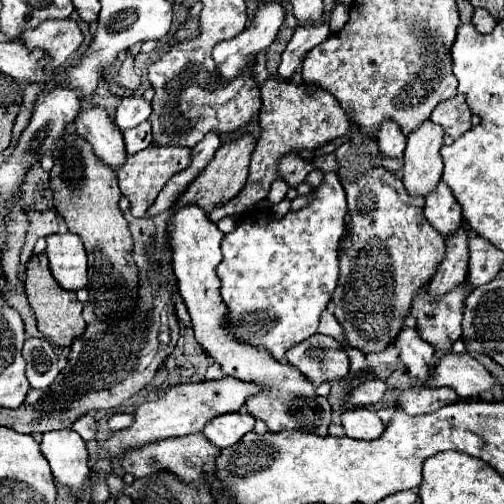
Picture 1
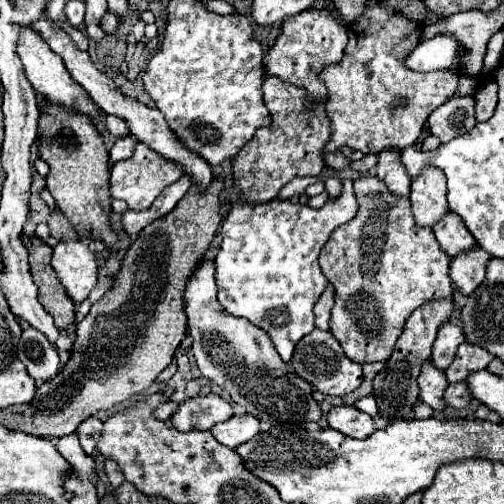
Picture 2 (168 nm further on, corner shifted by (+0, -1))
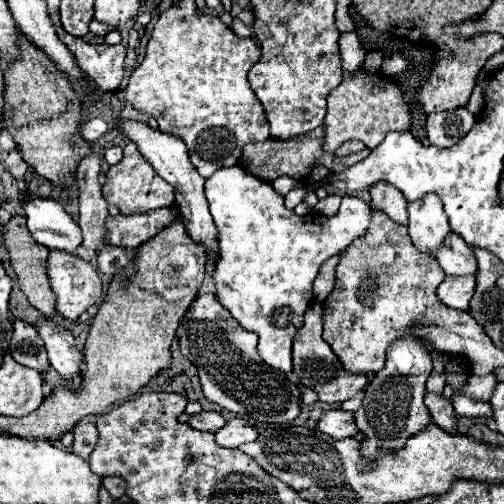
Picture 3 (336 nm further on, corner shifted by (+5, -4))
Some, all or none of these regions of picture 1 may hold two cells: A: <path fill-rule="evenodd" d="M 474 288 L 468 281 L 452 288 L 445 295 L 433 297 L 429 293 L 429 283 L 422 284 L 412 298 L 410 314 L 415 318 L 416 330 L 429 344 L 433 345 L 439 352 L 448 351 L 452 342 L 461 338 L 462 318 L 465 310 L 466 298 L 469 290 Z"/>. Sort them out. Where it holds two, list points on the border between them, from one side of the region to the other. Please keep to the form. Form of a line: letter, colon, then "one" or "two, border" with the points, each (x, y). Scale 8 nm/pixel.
A: one

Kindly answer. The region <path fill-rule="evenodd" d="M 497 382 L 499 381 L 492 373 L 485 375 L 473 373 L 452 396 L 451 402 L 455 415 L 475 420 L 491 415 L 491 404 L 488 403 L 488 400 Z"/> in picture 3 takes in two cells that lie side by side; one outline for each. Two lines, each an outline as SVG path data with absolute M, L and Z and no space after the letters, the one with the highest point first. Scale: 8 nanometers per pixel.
M473 373L456 393L472 398L472 400L488 402L497 382L499 381L492 373L485 375L476 375Z
M456 392L452 396L451 402L455 415L460 415L460 417L463 416L478 420L479 418L491 415L491 404L488 402L472 400L472 398L459 395Z

